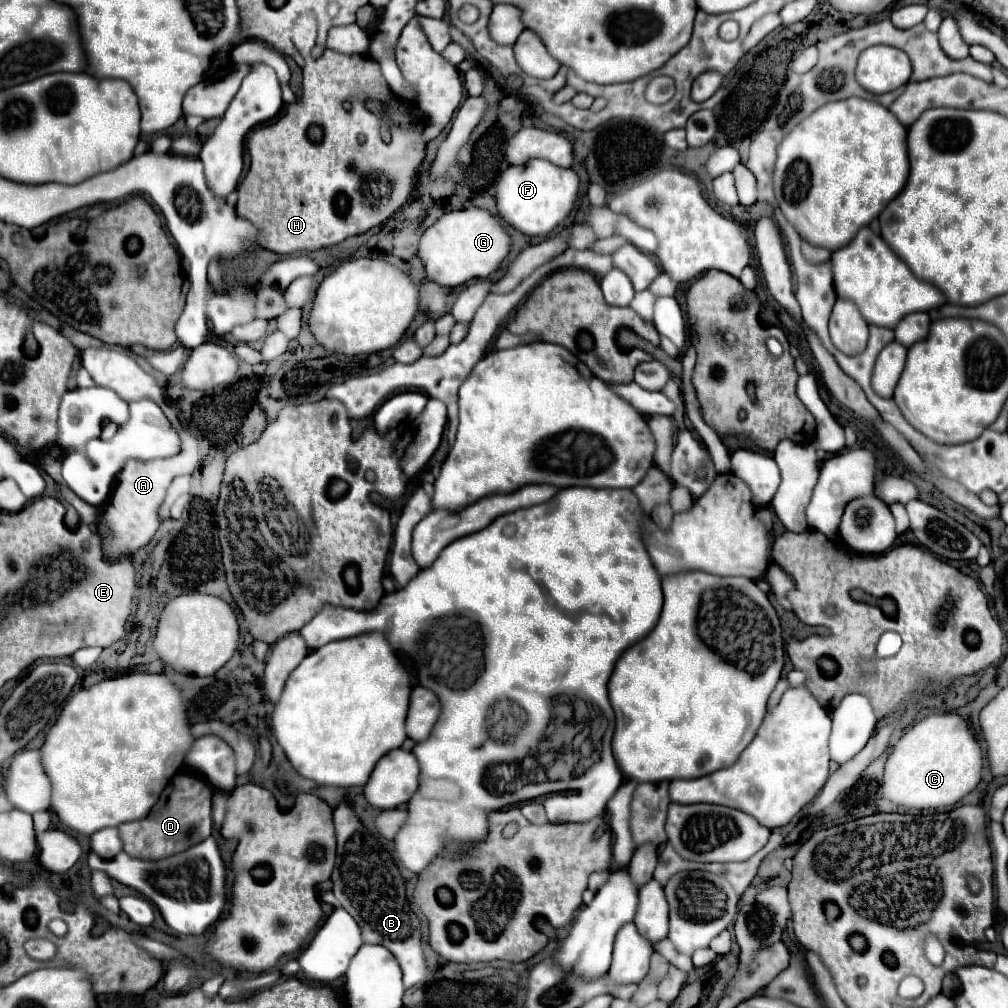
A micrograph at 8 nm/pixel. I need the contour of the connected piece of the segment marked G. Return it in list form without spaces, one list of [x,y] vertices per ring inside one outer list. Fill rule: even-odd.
[[[479,207],[445,213],[423,233],[419,243],[419,257],[425,265],[427,279],[445,287],[457,287],[471,279],[487,279],[501,267],[509,251],[511,235],[503,227],[501,219]]]

